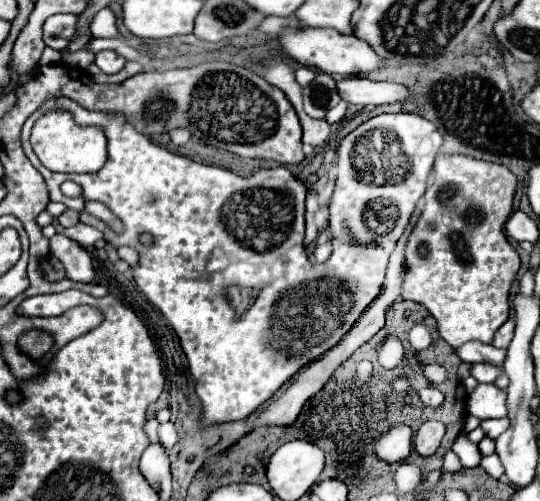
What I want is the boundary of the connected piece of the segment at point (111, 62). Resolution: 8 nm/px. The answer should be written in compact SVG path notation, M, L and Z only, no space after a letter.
M103 50L95 54L95 64L105 72L105 74L115 74L125 66L125 58L115 54L113 50Z

